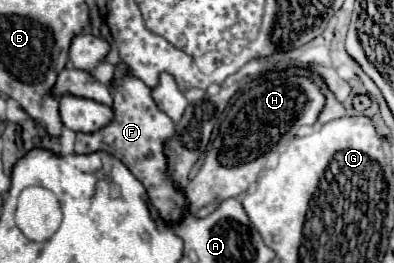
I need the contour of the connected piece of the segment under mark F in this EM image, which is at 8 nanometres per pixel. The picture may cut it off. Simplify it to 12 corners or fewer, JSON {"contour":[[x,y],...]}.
{"contour":[[116,66],[114,120],[76,154],[116,156],[166,222],[184,218],[164,144],[188,100],[170,74],[150,90]]}

